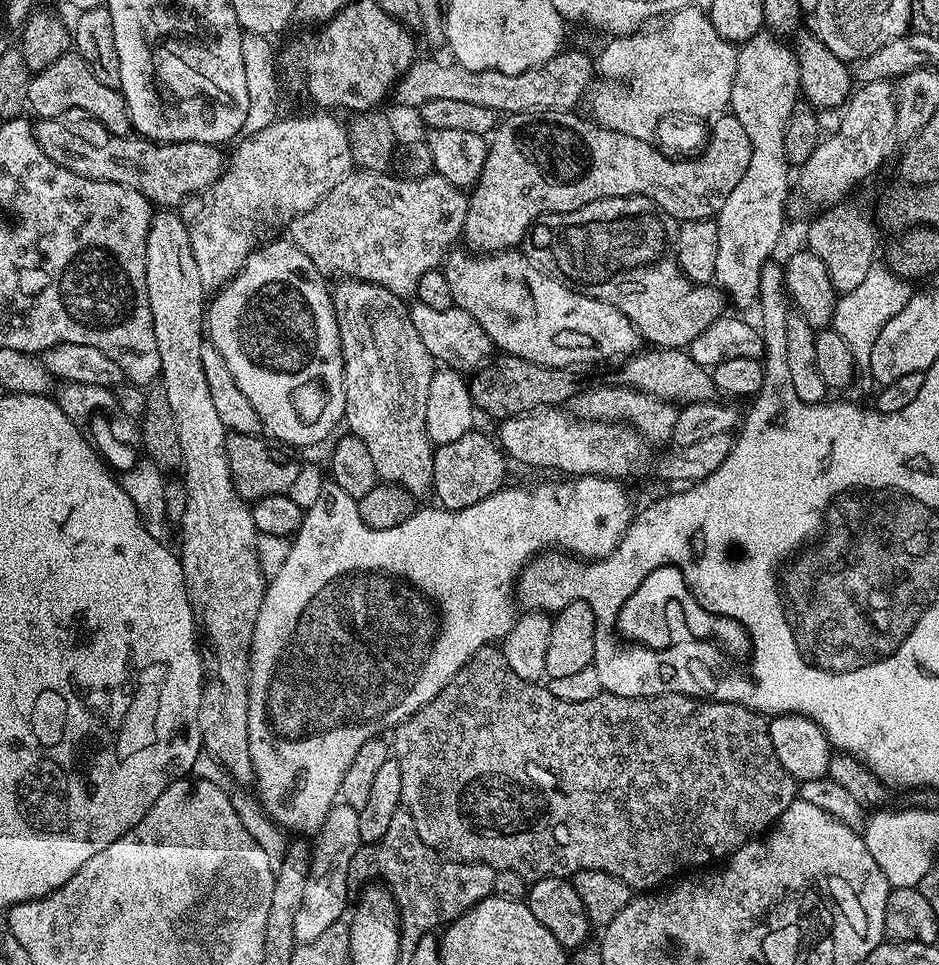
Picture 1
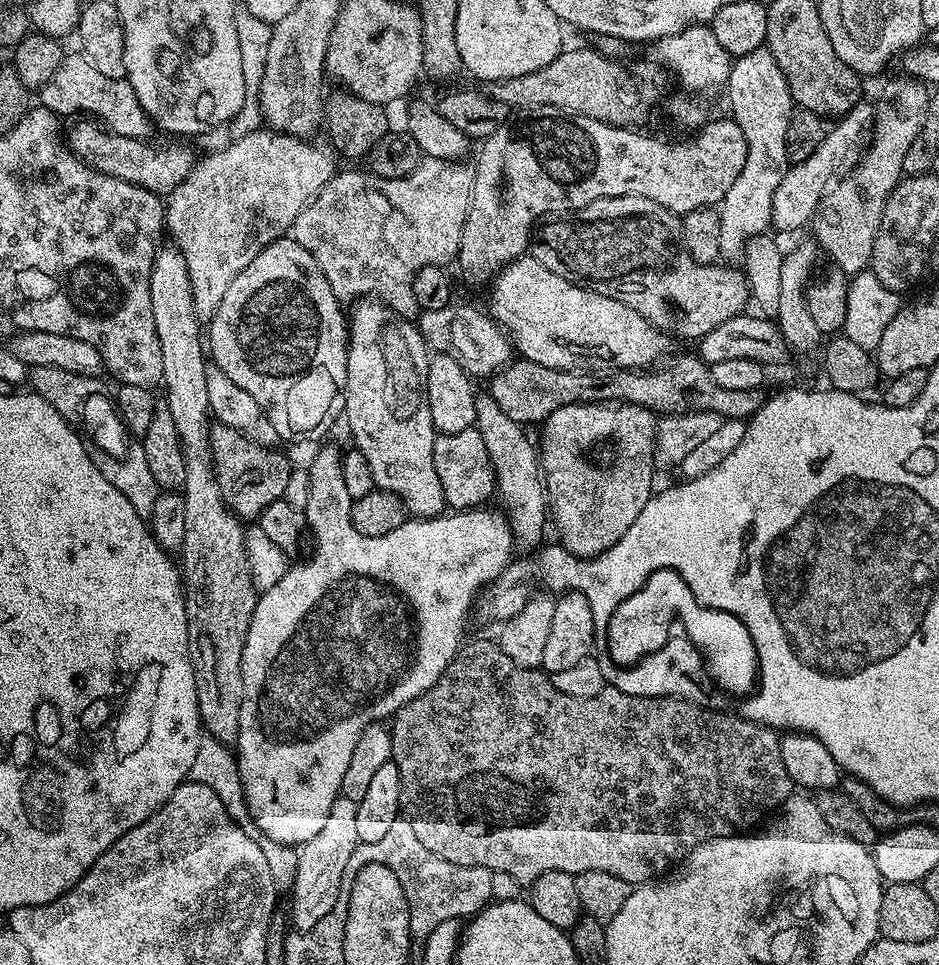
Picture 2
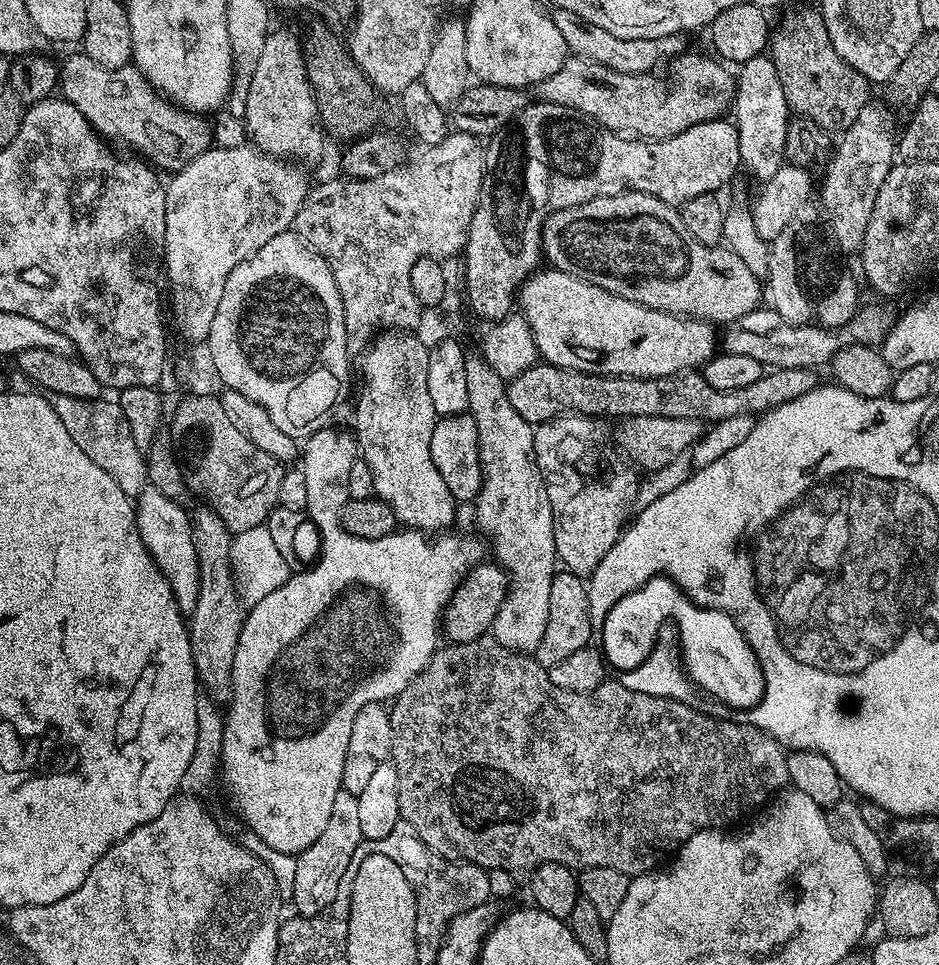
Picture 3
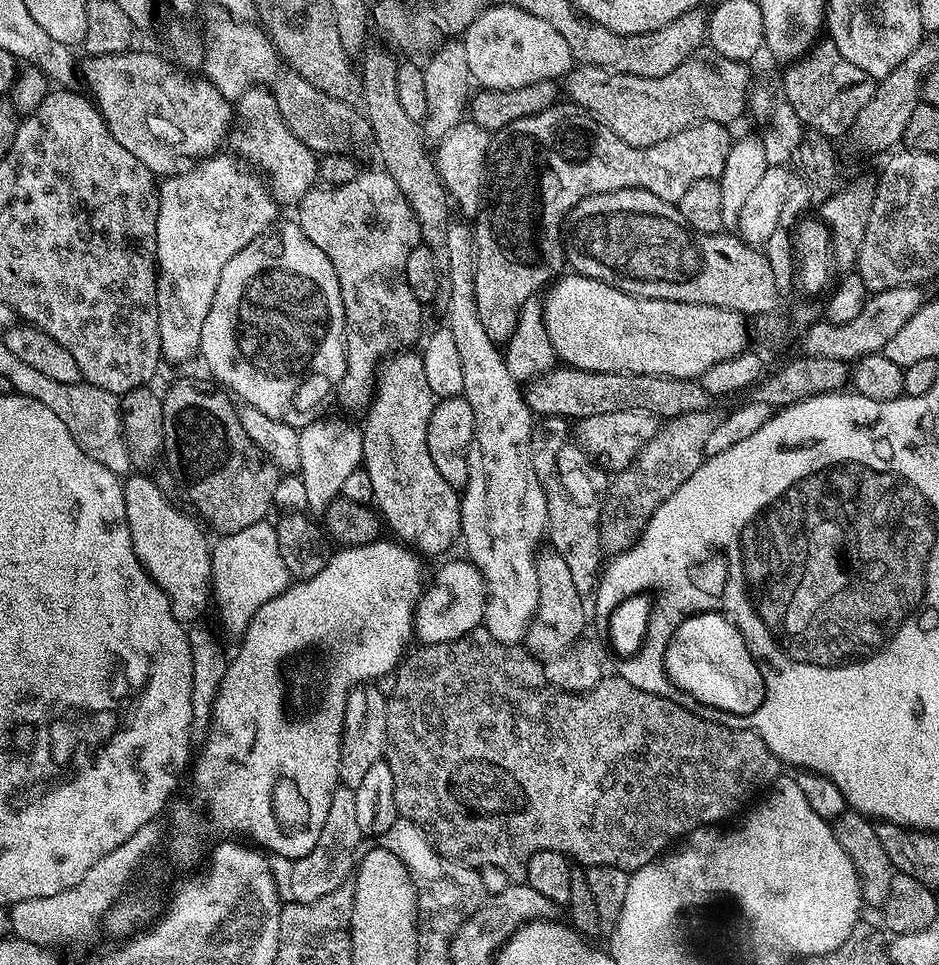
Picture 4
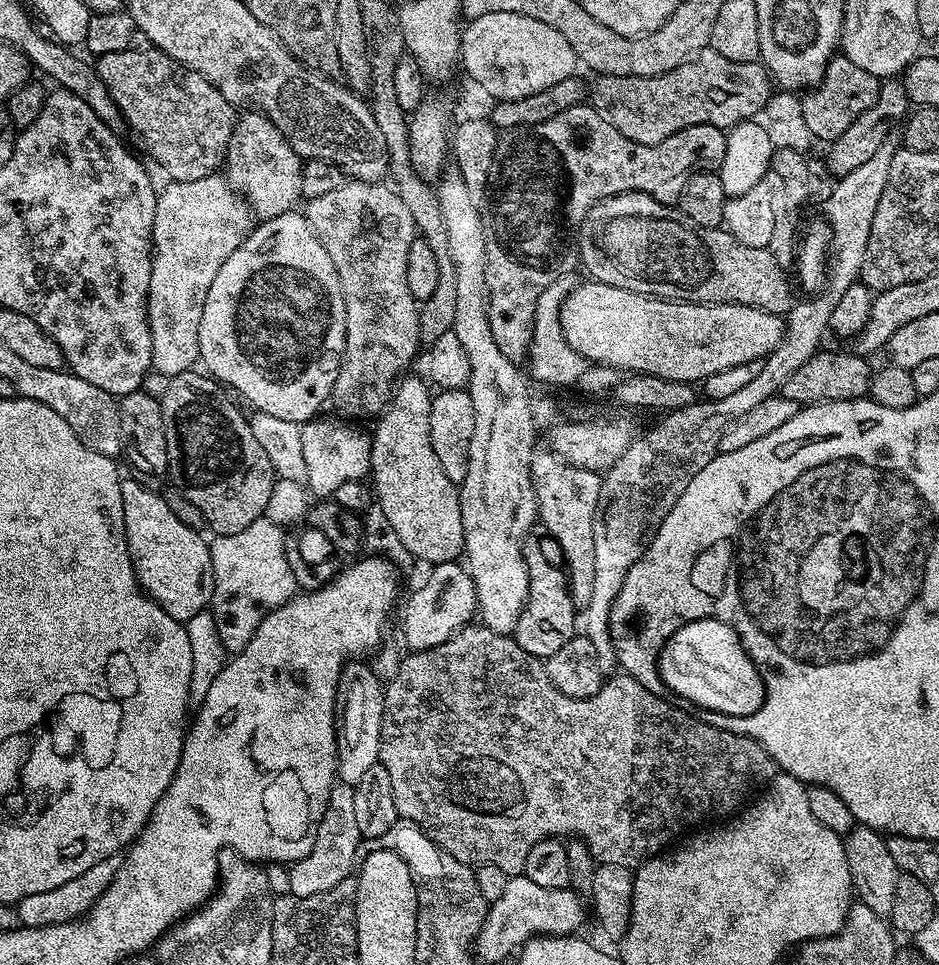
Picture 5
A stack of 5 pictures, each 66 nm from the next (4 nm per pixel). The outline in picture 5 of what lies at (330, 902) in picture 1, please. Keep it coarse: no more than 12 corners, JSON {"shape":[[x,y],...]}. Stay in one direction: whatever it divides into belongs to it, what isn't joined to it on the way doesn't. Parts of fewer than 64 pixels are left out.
{"shape":[[335,783],[310,854],[288,868],[298,898],[357,867],[355,787]]}

